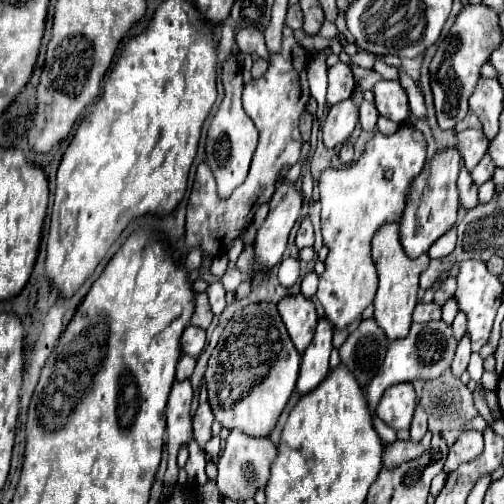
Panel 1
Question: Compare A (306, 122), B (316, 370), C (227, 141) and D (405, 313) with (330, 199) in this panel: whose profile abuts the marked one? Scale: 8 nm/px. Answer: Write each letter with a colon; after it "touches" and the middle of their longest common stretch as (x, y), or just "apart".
A: apart
B: touches (330, 322)
C: apart
D: touches (373, 259)

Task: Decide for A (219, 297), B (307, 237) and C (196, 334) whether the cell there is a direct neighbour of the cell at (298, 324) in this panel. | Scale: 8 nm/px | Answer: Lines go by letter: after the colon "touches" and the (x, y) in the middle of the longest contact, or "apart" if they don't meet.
A: apart
B: apart
C: apart

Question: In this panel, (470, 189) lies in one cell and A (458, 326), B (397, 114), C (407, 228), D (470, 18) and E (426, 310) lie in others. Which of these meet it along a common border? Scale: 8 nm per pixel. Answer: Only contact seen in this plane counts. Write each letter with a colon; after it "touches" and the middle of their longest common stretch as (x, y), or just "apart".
A: apart
B: apart
C: touches (456, 187)
D: apart
E: apart

